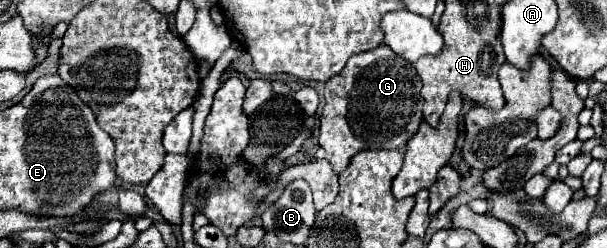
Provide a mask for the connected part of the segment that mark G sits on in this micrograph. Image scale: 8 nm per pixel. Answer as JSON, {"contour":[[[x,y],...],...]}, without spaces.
{"contour":[[[379,44],[365,54],[355,54],[345,64],[345,70],[325,84],[325,106],[319,122],[319,146],[325,150],[325,160],[331,164],[335,174],[341,174],[359,150],[405,150],[407,142],[415,136],[419,124],[423,122],[421,78],[417,76],[415,64],[405,62],[405,58],[397,56],[385,44]]]}

